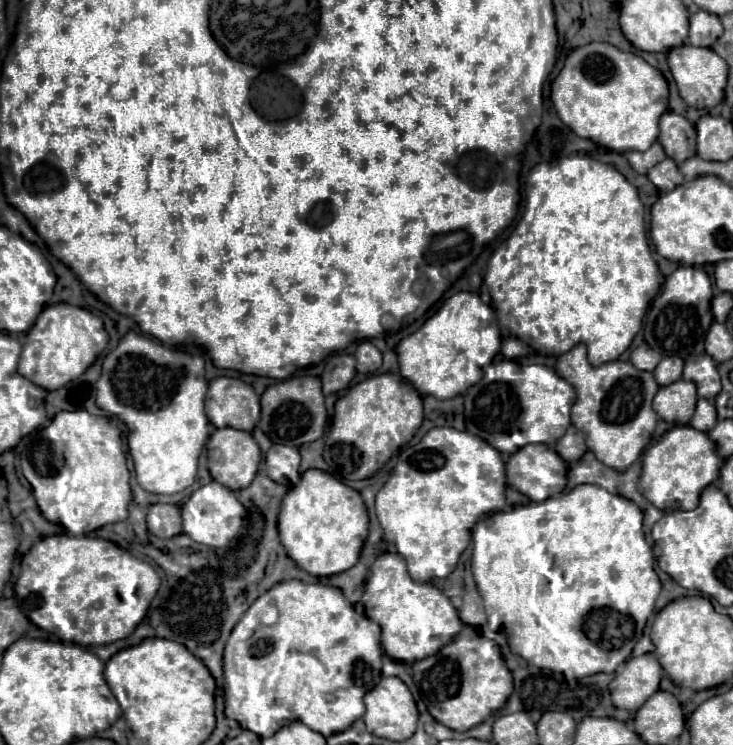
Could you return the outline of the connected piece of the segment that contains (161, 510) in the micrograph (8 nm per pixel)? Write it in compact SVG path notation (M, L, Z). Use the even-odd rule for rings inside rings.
M150 505L146 515L148 531L160 539L170 539L182 533L182 519L178 505Z

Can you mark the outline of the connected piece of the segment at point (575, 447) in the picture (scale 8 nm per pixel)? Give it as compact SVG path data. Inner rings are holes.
M568 427L566 435L556 443L556 451L558 451L558 455L560 455L566 463L578 461L578 459L586 453L584 435L582 435L576 427Z

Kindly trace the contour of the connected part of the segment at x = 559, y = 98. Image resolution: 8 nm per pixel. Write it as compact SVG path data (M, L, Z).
M588 43L574 49L552 83L552 103L562 123L578 137L590 139L610 151L646 151L658 137L658 119L668 109L668 83L664 75L634 53L624 53L610 43Z

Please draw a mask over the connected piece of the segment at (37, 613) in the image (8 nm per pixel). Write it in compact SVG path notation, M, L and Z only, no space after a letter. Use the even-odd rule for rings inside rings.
M50 535L40 539L22 557L20 577L14 585L22 613L48 635L82 647L106 645L128 637L146 617L150 601L160 587L158 573L116 543L100 537Z

